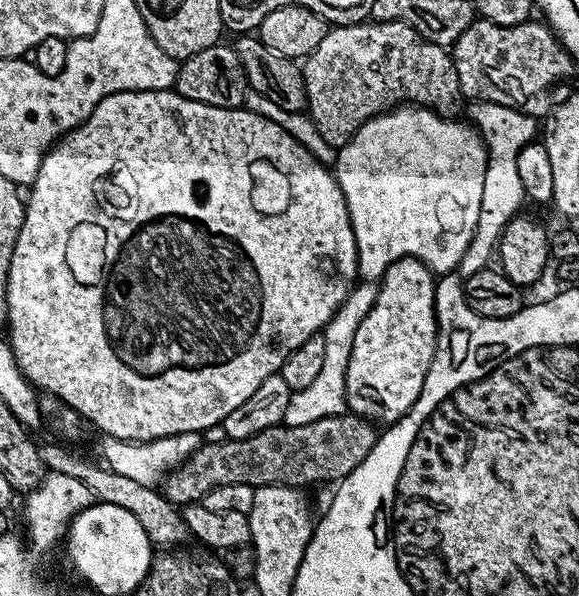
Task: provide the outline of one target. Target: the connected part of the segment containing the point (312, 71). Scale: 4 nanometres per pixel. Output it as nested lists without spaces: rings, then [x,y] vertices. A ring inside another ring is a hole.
[[[363,21],[349,23],[346,27],[331,26],[324,41],[320,41],[320,45],[306,56],[301,69],[310,120],[316,125],[320,137],[324,137],[324,141],[335,149],[341,149],[374,115],[381,115],[399,105],[407,103],[429,107],[439,113],[450,113],[460,100],[453,54],[447,48],[420,37],[416,29],[400,21]]]

